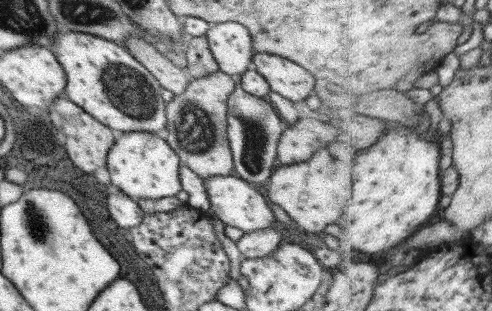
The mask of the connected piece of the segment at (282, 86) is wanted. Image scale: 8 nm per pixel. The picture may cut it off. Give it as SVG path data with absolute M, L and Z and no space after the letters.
M253 53L250 67L269 84L271 91L298 102L312 94L312 76L299 64L284 57L268 53Z

